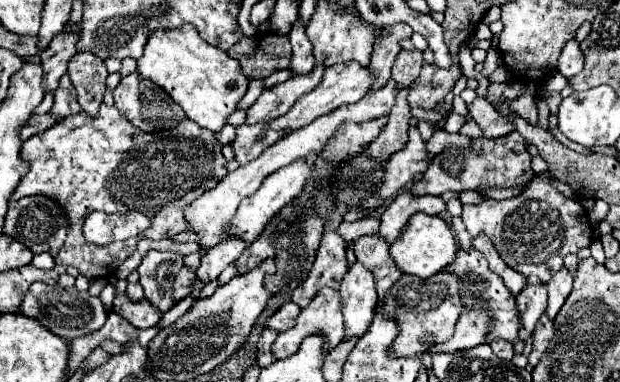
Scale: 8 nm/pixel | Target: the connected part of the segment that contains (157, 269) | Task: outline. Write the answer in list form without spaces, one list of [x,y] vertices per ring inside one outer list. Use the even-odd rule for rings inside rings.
[[[149,250],[143,256],[139,272],[139,282],[145,290],[145,300],[149,300],[159,312],[167,312],[175,306],[173,298],[173,280],[177,272],[183,268],[183,256],[173,252],[157,252]]]

